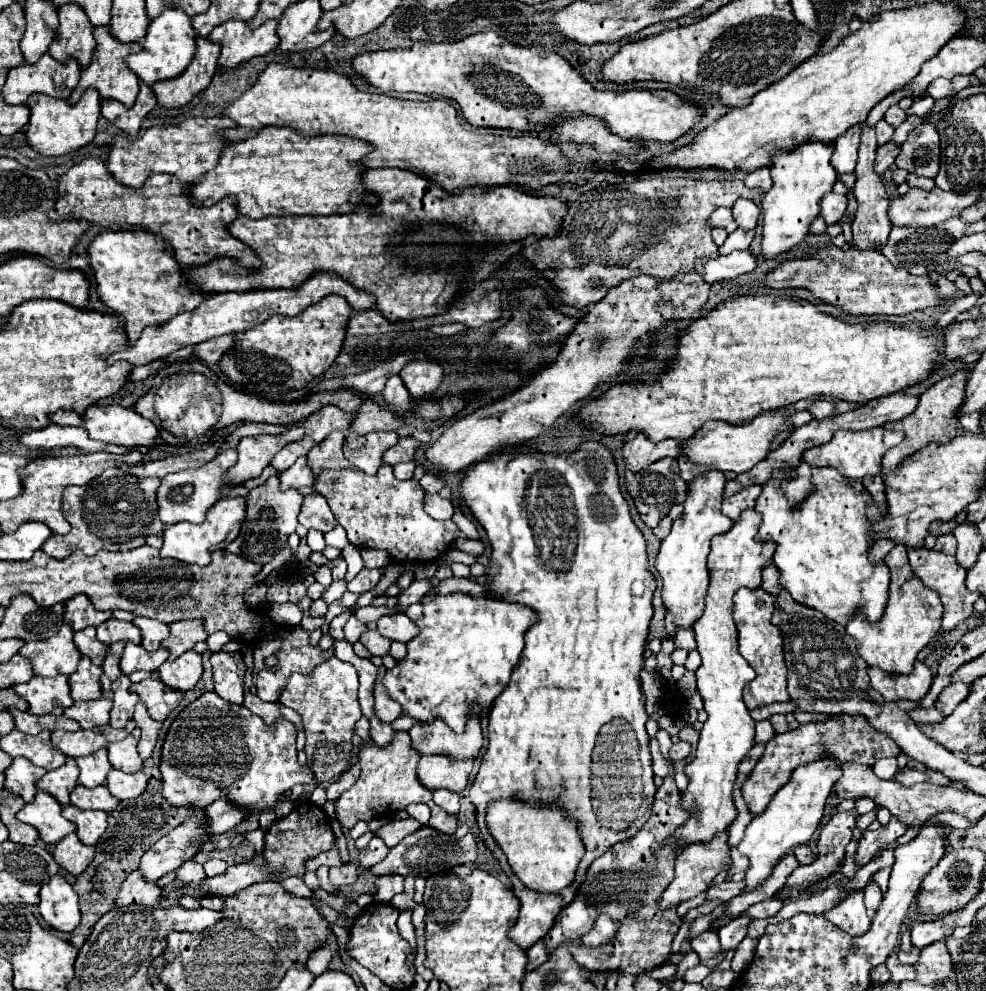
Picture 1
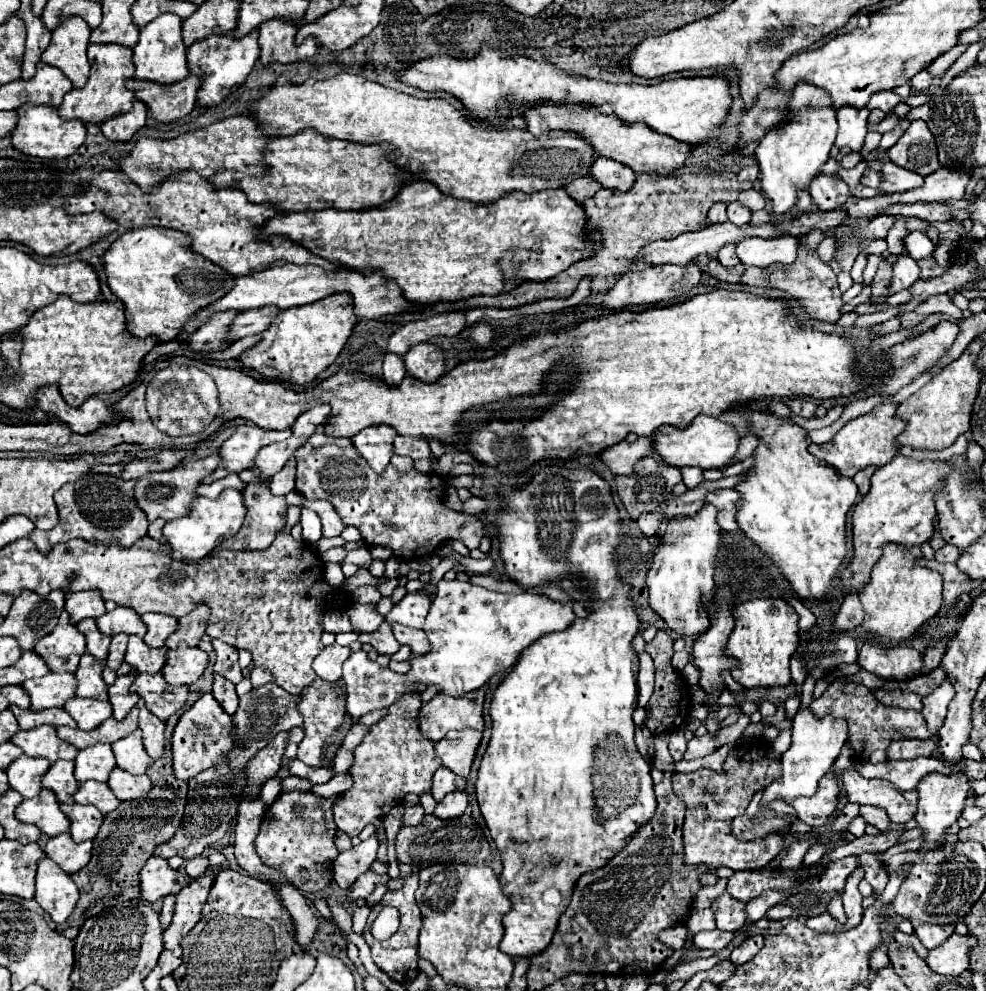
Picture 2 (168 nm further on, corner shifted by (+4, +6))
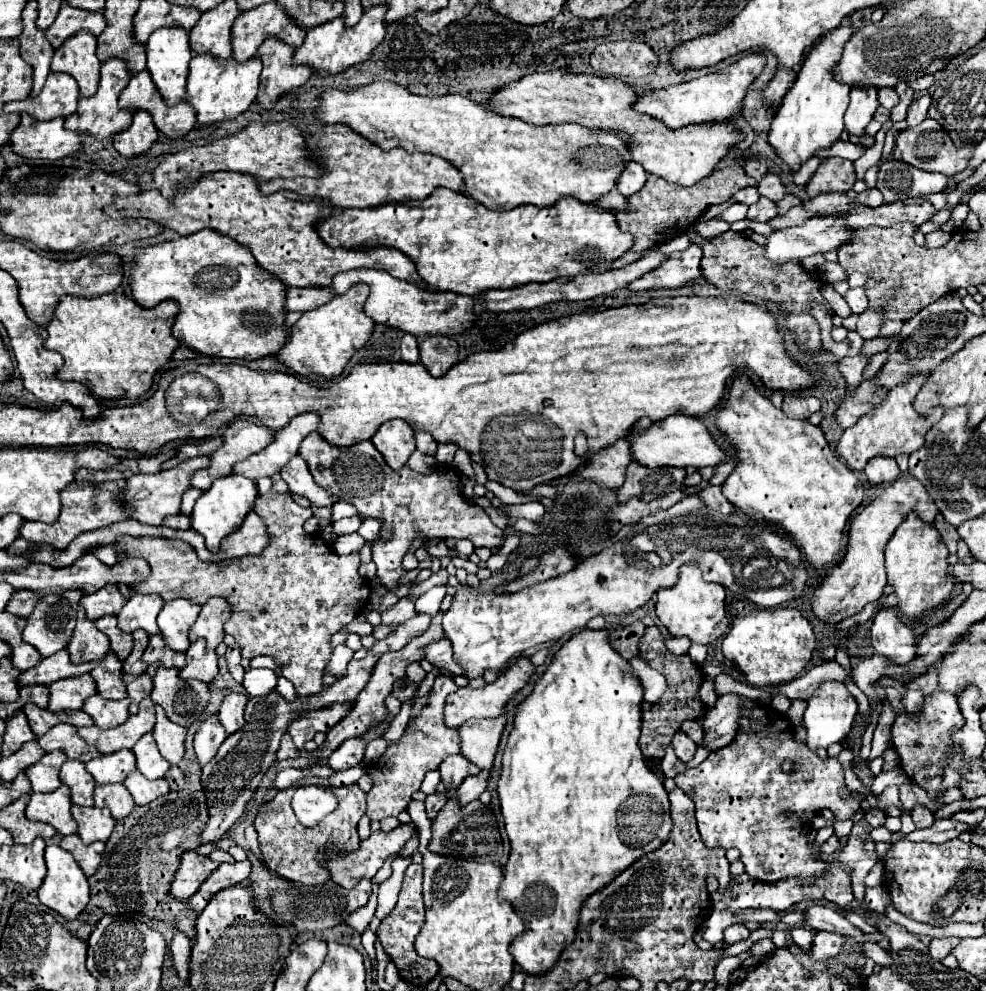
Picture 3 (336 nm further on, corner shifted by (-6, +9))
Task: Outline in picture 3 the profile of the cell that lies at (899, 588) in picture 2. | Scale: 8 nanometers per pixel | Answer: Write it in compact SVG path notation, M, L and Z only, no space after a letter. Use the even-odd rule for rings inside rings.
M909 514L905 522L895 530L893 538L887 542L885 548L885 568L887 578L897 596L895 612L917 618L927 610L937 608L939 604L949 600L953 590L953 578L947 574L947 548L935 530L935 526L921 522L915 514Z

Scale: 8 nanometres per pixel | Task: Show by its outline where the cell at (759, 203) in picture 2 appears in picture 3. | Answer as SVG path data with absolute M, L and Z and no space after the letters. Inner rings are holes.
M767 172L763 176L763 180L759 182L757 190L759 190L761 196L765 196L765 198L769 198L773 202L779 202L785 196L785 188L781 184L781 178L777 174L771 174L771 172Z

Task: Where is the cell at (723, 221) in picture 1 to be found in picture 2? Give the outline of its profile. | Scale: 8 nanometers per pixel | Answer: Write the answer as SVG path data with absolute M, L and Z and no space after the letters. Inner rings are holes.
M729 203L727 217L729 217L729 221L735 223L735 225L745 225L745 223L751 221L751 209L747 209L747 207L741 205L741 203Z

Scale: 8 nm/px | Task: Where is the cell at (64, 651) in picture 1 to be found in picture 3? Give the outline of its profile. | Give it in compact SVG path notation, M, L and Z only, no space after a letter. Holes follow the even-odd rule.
M85 610L77 612L77 626L67 644L73 664L85 664L101 660L109 652L109 638L95 628L91 620L85 618Z

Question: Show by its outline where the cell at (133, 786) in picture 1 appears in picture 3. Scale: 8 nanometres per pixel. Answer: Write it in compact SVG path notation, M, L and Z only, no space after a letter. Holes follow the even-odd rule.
M133 770L127 778L125 778L125 788L131 792L135 804L149 804L151 800L163 796L169 792L169 784L165 778L157 778L157 780L149 780L145 778L139 770Z

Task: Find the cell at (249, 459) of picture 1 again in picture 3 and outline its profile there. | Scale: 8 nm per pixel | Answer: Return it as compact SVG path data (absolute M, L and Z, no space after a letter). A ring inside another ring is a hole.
M235 420L225 428L223 446L209 456L211 466L199 470L199 474L191 478L191 486L203 492L209 490L217 478L233 474L233 466L237 462L263 450L273 440L275 440L275 430L269 430L267 426L259 426L249 420Z

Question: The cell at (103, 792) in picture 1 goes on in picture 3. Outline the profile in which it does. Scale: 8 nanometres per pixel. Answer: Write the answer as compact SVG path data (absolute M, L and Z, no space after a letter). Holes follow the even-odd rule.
M97 784L95 786L95 806L109 808L115 820L125 818L133 810L133 798L123 784Z

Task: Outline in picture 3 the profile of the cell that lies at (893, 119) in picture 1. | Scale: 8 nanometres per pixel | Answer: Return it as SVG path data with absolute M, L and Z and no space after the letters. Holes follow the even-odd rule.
M881 88L881 90L879 90L879 102L881 102L881 106L885 106L887 110L891 110L893 106L899 104L899 96L897 96L897 92L895 92L893 88Z

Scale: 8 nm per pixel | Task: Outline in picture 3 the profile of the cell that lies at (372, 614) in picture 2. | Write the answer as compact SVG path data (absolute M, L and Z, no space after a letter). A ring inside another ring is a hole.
M411 596L401 598L397 604L393 604L387 610L381 612L381 624L385 624L385 626L389 626L389 624L401 624L401 622L413 618L417 614L413 604L415 604L415 600Z

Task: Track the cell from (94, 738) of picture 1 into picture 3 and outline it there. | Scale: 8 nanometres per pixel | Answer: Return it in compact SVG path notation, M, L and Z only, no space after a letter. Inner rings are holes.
M145 698L139 704L139 712L135 716L129 716L125 724L101 730L97 726L89 728L77 728L77 734L91 746L95 746L101 754L111 754L121 748L133 748L135 742L151 732L155 726L155 704L151 698Z

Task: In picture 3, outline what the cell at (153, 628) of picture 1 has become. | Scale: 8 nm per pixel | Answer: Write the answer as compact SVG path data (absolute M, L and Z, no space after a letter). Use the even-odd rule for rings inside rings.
M173 600L163 606L163 610L159 612L157 624L163 640L171 650L185 652L189 648L191 642L187 640L187 632L195 624L199 612L201 612L201 606L189 600Z

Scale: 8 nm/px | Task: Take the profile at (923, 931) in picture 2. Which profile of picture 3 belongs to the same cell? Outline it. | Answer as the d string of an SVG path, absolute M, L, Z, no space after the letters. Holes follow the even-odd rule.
M951 936L951 938L933 938L931 944L929 944L929 952L931 952L931 956L933 956L935 960L941 960L941 958L945 958L957 944L959 944L959 938L955 938L955 936Z

